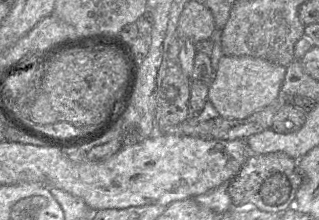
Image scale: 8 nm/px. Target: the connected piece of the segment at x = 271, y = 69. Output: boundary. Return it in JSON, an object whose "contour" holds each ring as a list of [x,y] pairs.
{"contour":[[[223,55],[215,70],[214,80],[209,84],[208,102],[213,104],[219,117],[244,119],[282,96],[286,67],[251,56]]]}

